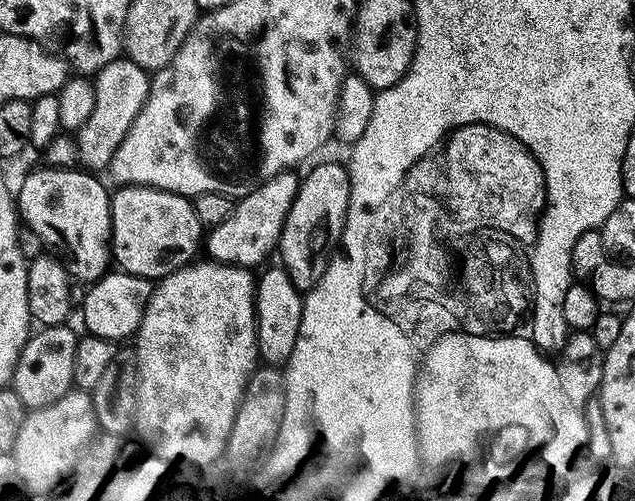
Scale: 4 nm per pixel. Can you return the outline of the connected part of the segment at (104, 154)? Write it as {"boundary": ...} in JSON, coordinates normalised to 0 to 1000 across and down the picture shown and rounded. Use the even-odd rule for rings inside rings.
{"boundary":[[[198,110],[187,114],[148,148],[146,160],[153,200],[146,212],[146,230],[140,230],[140,246],[134,246],[134,253],[128,253],[121,261],[124,329],[132,339],[157,341],[156,337],[167,339],[173,331],[184,293],[191,293],[191,277],[197,277],[197,269],[203,269],[203,253],[209,253],[209,238],[216,238],[222,214],[228,214],[228,198],[238,180],[238,156],[239,148],[233,140],[225,138],[216,126],[209,126],[205,114]]]}

